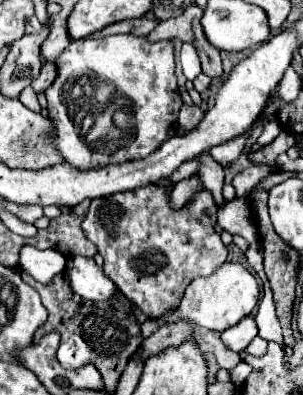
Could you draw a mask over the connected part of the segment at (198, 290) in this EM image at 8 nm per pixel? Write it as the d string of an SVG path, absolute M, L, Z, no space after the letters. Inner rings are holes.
M226 261L215 269L215 273L207 277L197 277L193 283L187 285L185 295L181 299L181 305L177 311L169 317L167 323L187 321L211 331L225 331L233 325L237 325L243 317L247 317L259 299L259 285L257 279L237 262Z

